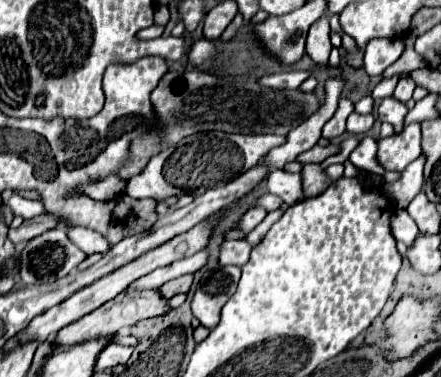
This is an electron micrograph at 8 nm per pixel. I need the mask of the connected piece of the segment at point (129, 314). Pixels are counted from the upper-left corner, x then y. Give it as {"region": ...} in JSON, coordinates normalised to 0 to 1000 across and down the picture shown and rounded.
{"region":[[[340,764],[340,769],[299,769],[299,775],[272,775],[272,785],[245,796],[245,806],[231,806],[227,817],[218,817],[218,828],[204,828],[200,838],[186,838],[186,849],[172,849],[163,859],[154,859],[150,870],[141,870],[127,891],[127,907],[136,918],[168,918],[186,902],[204,902],[204,897],[218,897],[218,891],[249,891],[249,886],[263,886],[268,875],[277,870],[295,870],[304,865],[308,854],[317,849],[331,849],[331,844],[349,844],[349,838],[367,838],[385,822],[381,801],[376,806],[340,806],[340,790],[354,785],[354,790],[367,790],[358,764]]]}

